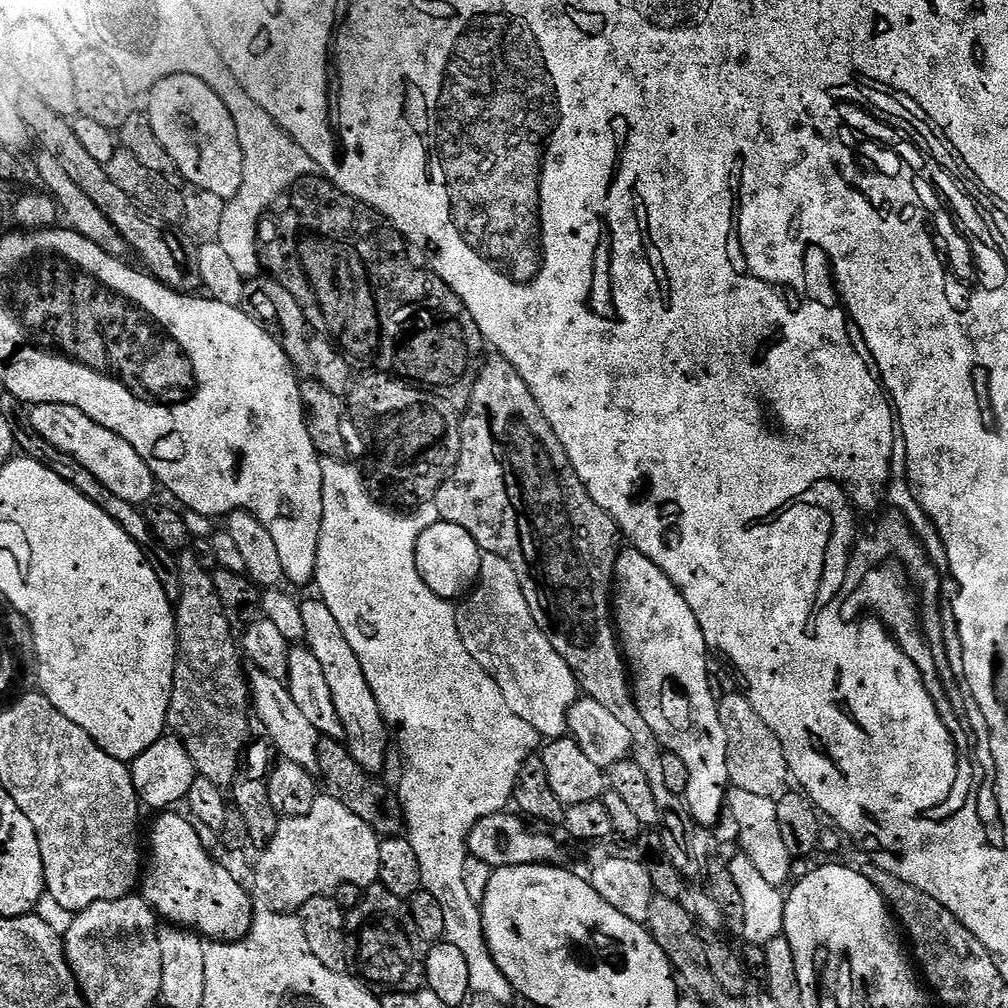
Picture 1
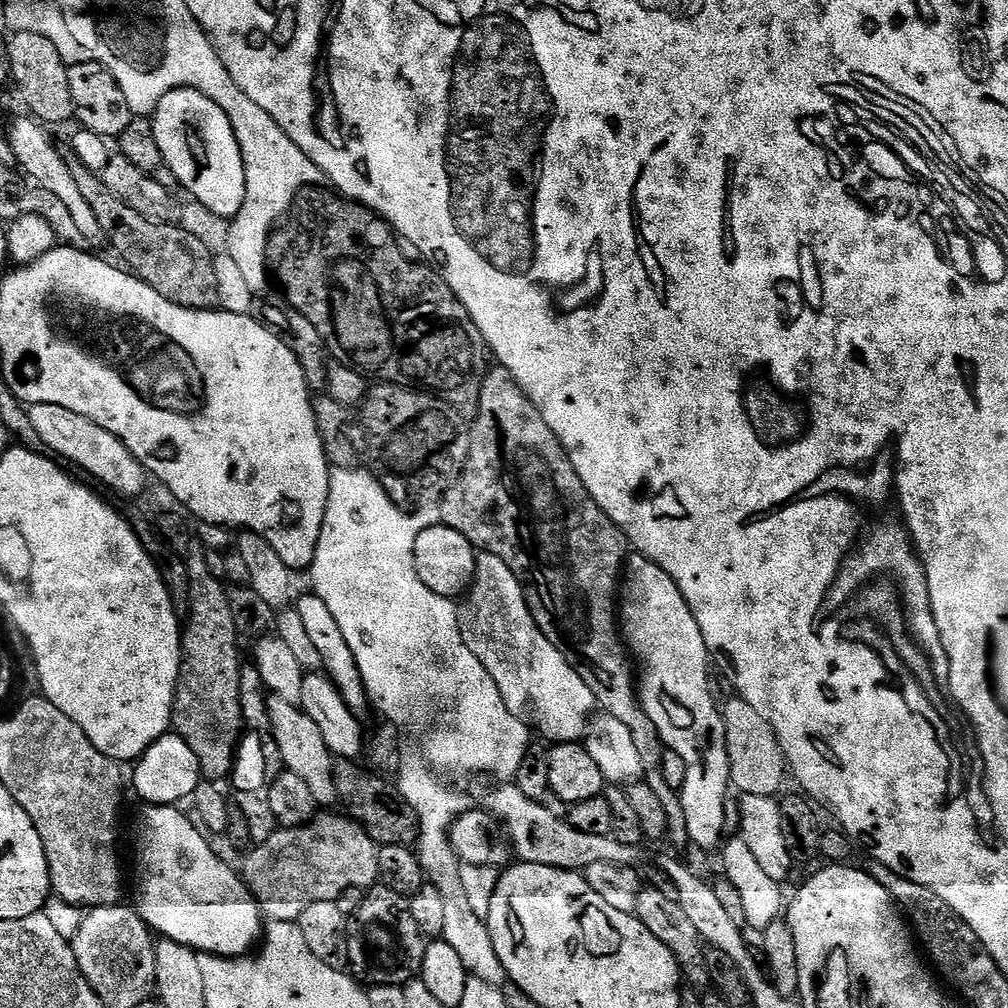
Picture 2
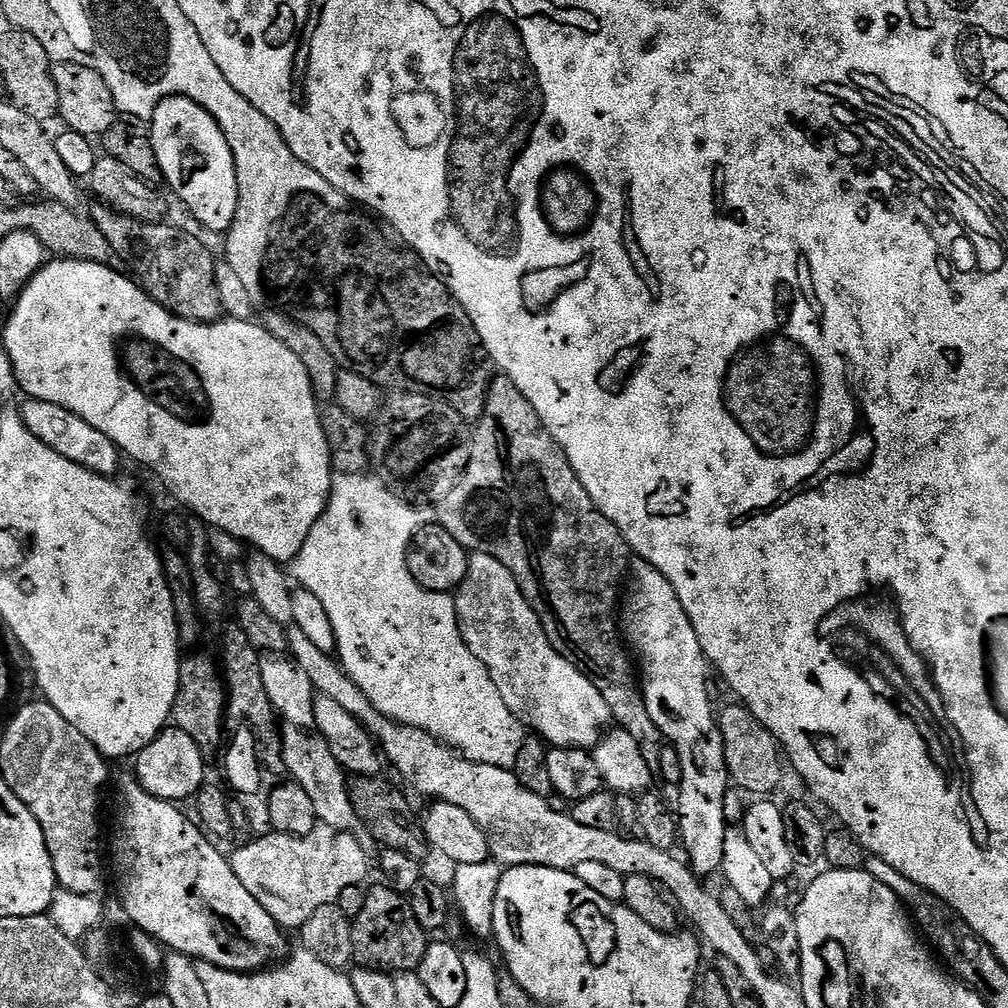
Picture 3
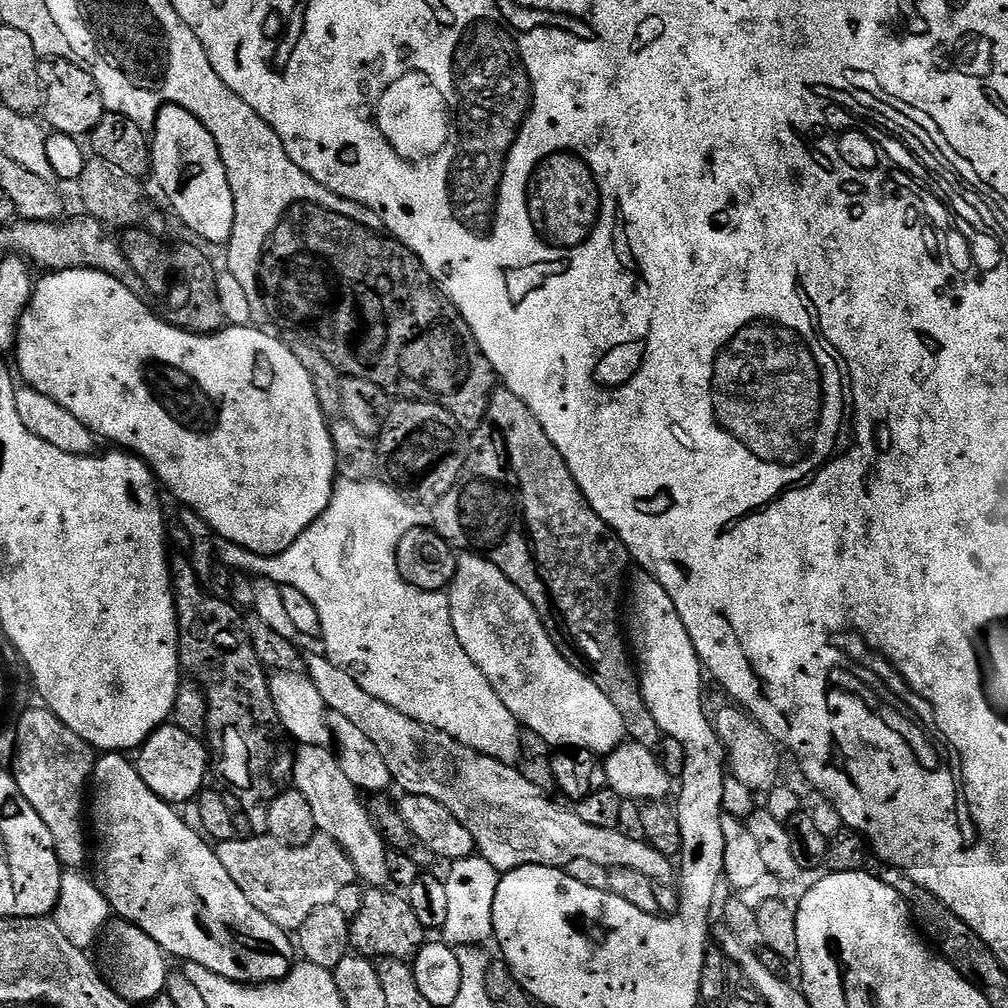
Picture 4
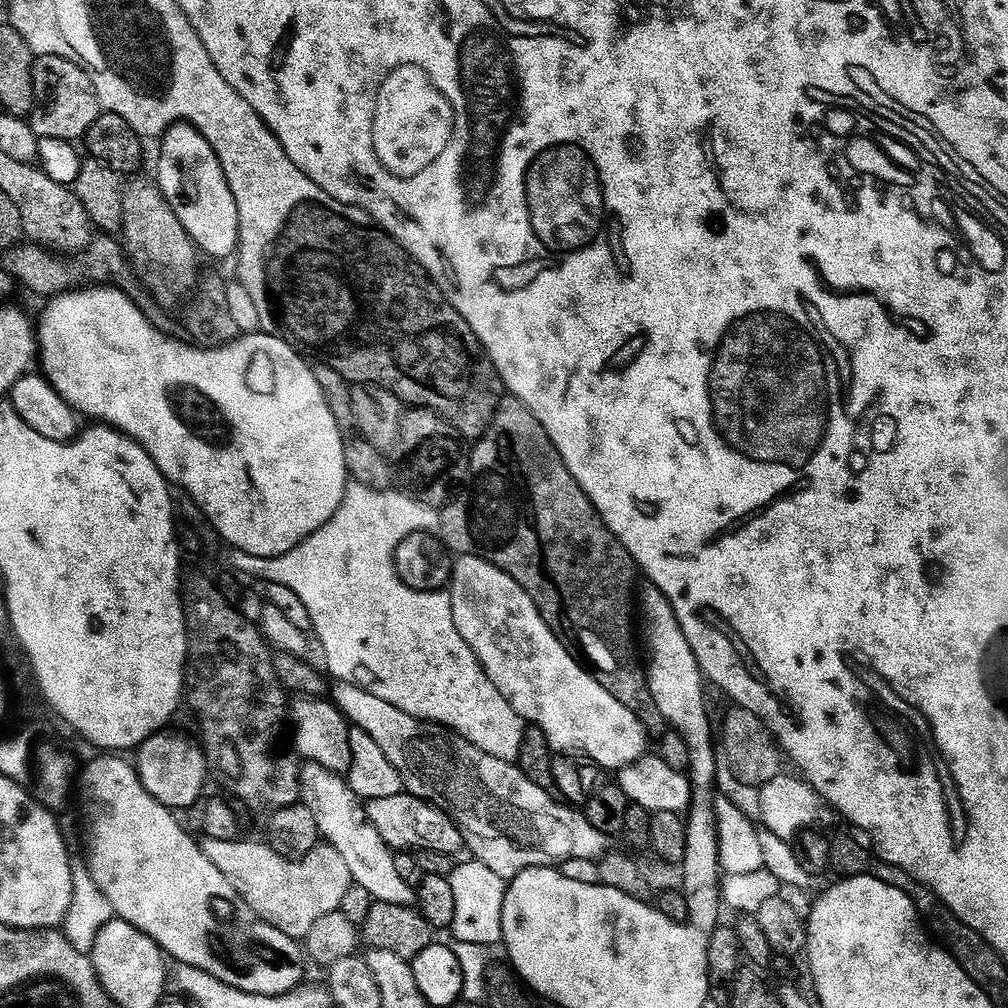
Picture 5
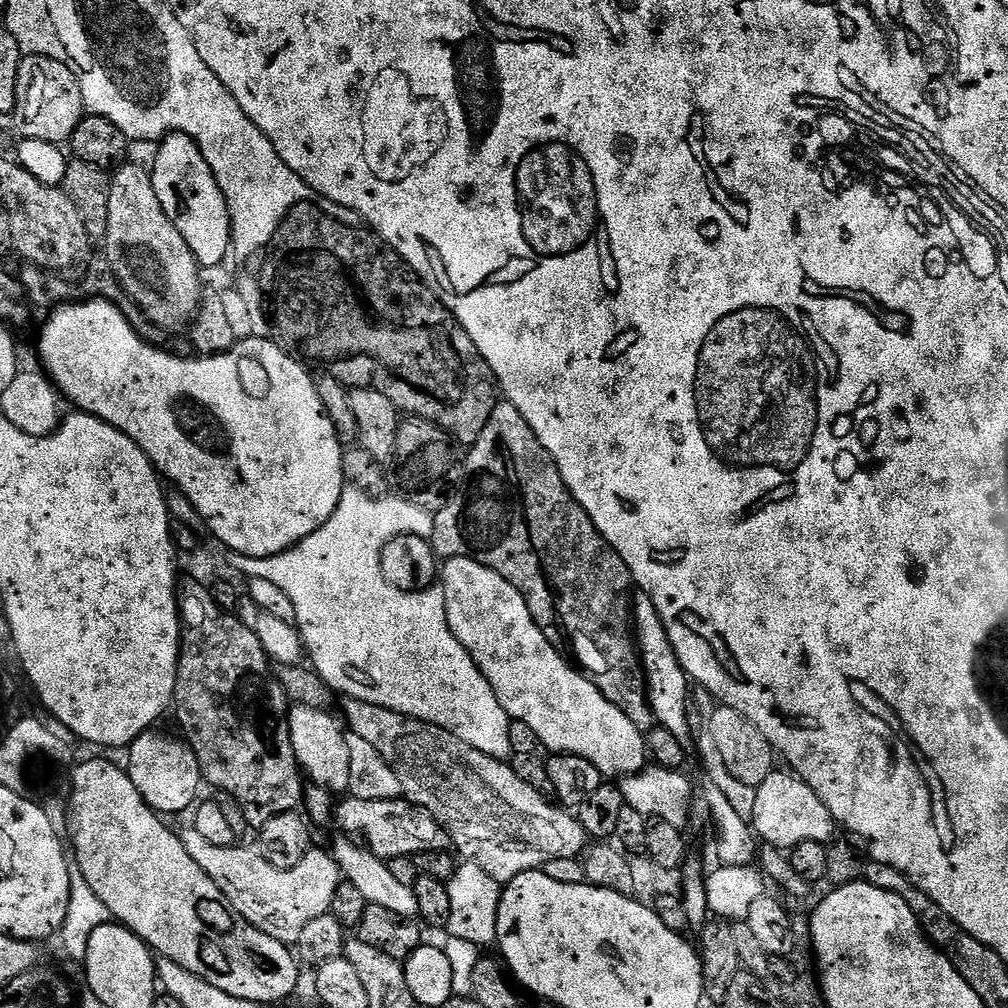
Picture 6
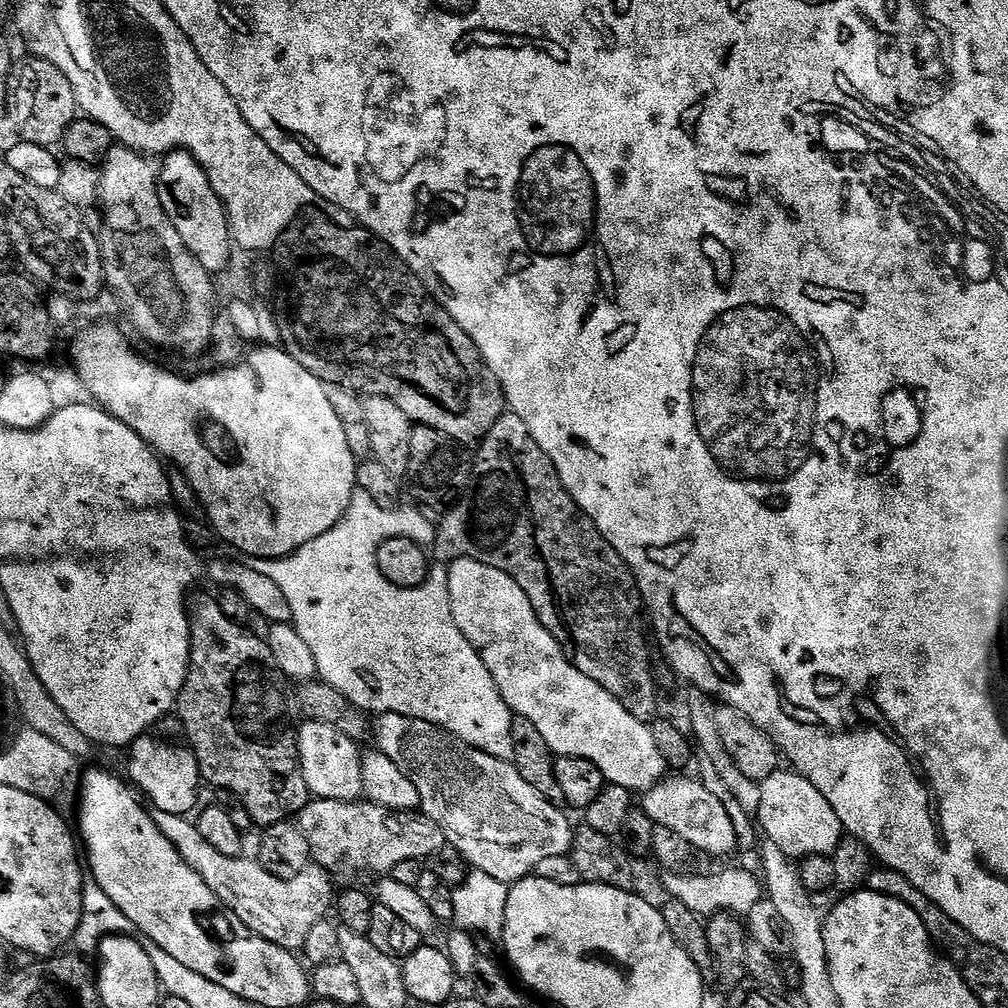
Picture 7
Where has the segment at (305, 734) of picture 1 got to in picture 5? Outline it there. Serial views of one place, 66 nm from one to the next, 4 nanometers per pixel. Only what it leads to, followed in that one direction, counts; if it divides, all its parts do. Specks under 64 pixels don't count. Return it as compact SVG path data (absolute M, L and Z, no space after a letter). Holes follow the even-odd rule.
M305 763L300 768L300 798L314 814L321 837L346 861L353 884L363 886L378 904L412 906L416 904L416 888L402 882L394 866L394 852L368 823L368 814L360 797L350 790L347 779L339 772L331 772L321 764Z

